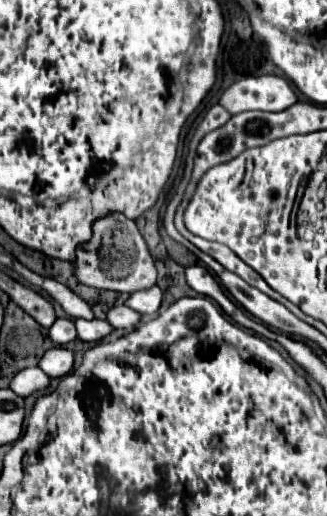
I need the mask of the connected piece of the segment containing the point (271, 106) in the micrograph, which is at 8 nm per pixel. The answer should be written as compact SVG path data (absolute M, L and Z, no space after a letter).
M242 76L224 90L220 104L230 112L280 112L298 101L295 89L282 76Z

